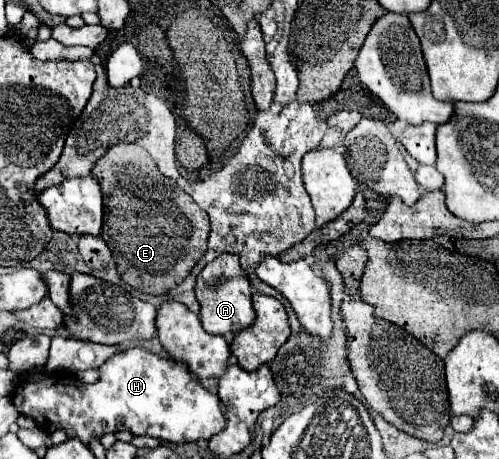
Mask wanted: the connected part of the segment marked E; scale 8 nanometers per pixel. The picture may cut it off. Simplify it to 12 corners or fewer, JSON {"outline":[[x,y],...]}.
{"outline":[[137,144],[93,166],[125,284],[165,294],[209,216]]}

